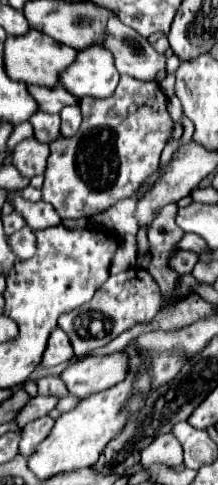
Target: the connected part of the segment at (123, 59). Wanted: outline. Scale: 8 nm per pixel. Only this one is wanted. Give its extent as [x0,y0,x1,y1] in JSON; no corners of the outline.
[101,18,165,80]

